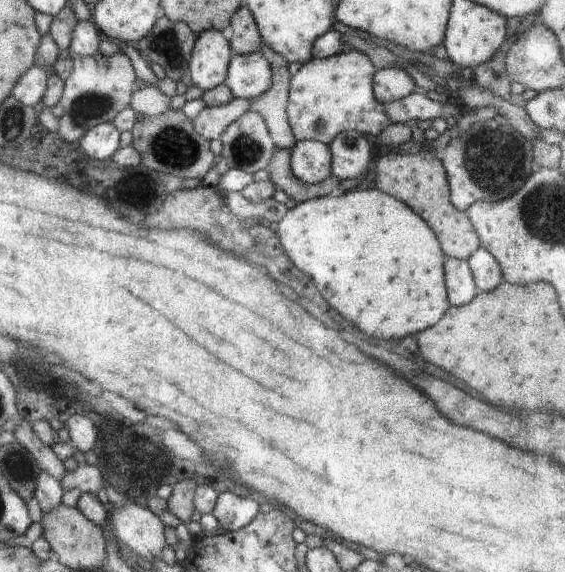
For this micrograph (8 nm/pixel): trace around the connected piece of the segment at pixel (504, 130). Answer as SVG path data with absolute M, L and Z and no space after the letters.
M474 120L468 130L461 132L449 141L441 160L448 177L451 203L462 212L465 212L476 201L495 203L513 195L525 183L525 180L539 168L534 162L531 141L510 124L502 125L495 120L481 120L480 122Z

